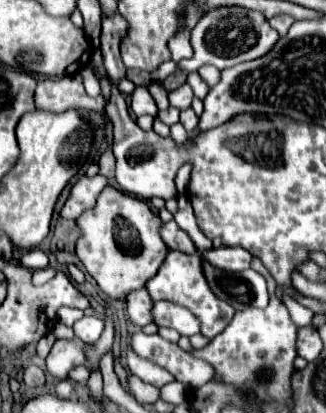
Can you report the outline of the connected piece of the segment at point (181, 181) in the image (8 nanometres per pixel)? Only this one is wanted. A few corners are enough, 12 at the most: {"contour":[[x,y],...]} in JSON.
{"contour":[[190,163],[178,171],[176,187],[178,195],[186,195],[190,179]]}

